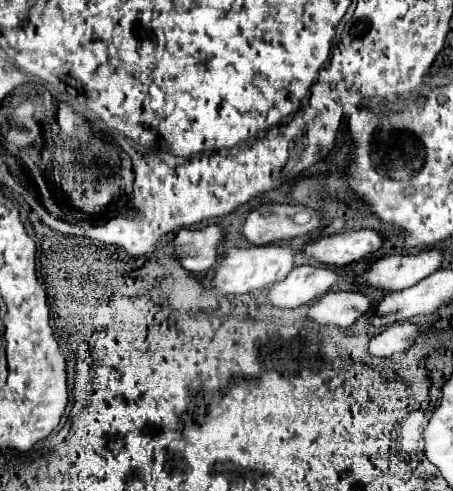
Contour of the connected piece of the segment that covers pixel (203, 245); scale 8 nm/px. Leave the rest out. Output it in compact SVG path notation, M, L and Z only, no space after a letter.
M217 225L205 229L179 229L173 243L175 257L187 271L205 273L215 267L219 259L217 247L223 241L223 233Z

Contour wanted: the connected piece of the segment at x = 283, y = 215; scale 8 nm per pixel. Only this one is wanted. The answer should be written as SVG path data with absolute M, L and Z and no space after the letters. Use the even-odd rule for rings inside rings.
M261 205L253 209L241 235L253 245L269 245L307 235L321 225L321 215L305 205Z

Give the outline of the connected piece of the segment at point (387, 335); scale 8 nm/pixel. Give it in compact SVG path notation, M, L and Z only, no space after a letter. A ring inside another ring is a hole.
M395 323L385 327L379 335L369 339L367 353L375 357L389 357L395 353L401 353L413 345L413 341L419 337L419 327L413 323Z

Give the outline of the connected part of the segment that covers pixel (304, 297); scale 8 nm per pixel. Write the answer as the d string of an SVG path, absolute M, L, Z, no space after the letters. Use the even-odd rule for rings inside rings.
M301 265L295 267L283 281L271 285L267 303L273 307L301 307L327 293L335 281L337 273L329 267Z

